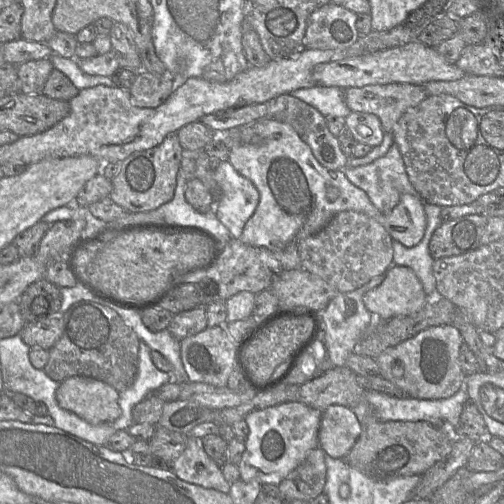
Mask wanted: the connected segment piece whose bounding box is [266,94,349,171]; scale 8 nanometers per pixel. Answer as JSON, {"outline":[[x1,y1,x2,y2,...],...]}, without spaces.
{"outline":[[282,94,270,99,267,103,266,117,290,124,299,137,309,145,317,161,328,170,339,170,346,167,349,158,340,149,337,137,328,129,326,118,316,108,290,94]]}

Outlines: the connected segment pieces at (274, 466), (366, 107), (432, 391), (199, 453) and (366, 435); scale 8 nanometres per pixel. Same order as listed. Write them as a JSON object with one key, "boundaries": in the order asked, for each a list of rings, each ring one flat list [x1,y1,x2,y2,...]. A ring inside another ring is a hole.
{"boundaries":[[[297,400,256,410,245,418,249,427,245,451,239,462,240,480,279,485,298,467,308,453,319,447,319,427,323,411]],[[412,84,368,85,344,90,344,101,351,112,375,114,384,132,388,133,392,133,406,110,427,97,423,85]],[[452,324,434,326,387,348,375,360,380,368,380,376,398,386,407,396,418,399,445,399,463,386,465,388,467,376,459,360,462,343,460,331]],[[188,435,187,446,173,466,173,472,183,481,196,484,204,488,211,488,228,493,231,484,226,481,220,467,204,450,202,438]],[[375,415,367,416,361,427,360,436,344,459,380,482,422,475,451,452,457,438,452,430,443,430,427,421,380,421]]]}

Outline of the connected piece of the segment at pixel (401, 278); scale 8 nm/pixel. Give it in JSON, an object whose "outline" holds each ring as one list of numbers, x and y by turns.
{"outline":[[391,265,383,282,363,296,365,307,381,321,409,316,427,303,428,297,414,273,406,266]]}

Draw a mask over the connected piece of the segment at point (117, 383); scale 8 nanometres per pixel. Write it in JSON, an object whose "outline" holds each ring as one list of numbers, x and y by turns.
{"outline":[[81,300,71,305,63,314,62,336,49,349,49,359,43,370,57,382,73,376,86,376,105,382,118,392,122,392,131,387,135,381,139,346,140,339,137,334,124,323,115,310,93,301]]}

